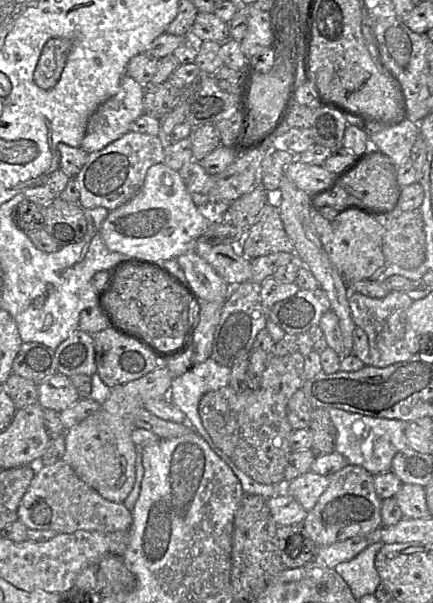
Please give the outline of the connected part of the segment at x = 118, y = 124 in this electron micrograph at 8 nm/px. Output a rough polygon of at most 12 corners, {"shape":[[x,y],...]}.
{"shape":[[125,74],[90,116],[80,148],[96,152],[144,114],[144,88]]}

